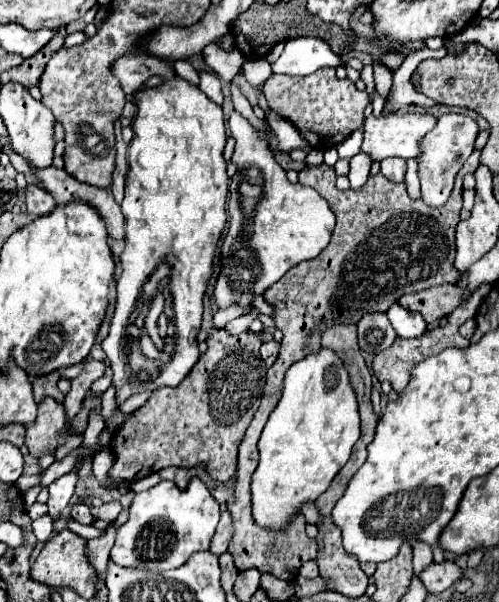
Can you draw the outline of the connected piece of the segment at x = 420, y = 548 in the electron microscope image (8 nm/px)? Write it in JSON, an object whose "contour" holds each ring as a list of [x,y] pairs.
{"contour":[[[416,541],[412,545],[412,553],[414,553],[414,573],[418,575],[426,565],[432,563],[432,549],[430,549],[430,545]]]}

